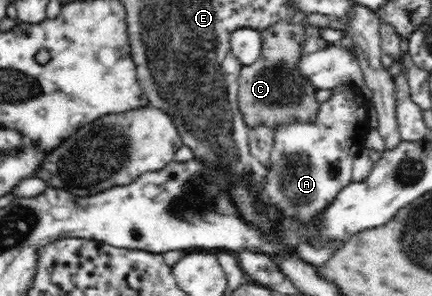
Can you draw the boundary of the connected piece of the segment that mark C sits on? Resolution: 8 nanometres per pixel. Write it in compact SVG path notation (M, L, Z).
M279 20L260 30L263 38L260 56L240 69L237 98L243 122L249 129L259 125L276 127L294 122L315 122L320 108L315 93L317 88L299 72L299 57L303 57L305 27Z

